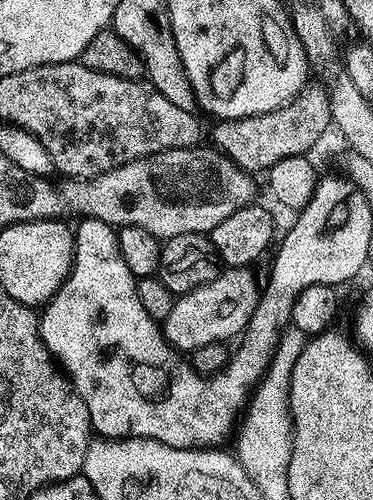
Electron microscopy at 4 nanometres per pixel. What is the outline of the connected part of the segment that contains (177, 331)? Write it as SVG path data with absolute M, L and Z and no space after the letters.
M225 267L218 278L198 286L194 290L177 295L170 318L162 322L164 337L181 354L191 354L198 346L209 342L228 342L239 337L256 309L261 289L251 267Z

